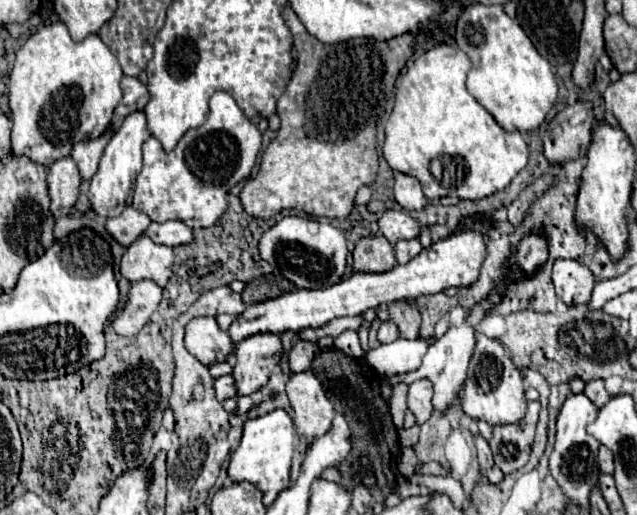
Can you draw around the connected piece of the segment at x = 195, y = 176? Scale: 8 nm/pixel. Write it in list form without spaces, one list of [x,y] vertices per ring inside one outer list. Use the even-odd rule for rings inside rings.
[[[216,92],[210,100],[208,120],[198,128],[190,128],[178,140],[174,150],[166,152],[162,148],[160,140],[154,138],[154,136],[150,136],[144,142],[144,146],[142,146],[144,166],[142,166],[140,174],[136,176],[132,206],[138,208],[140,212],[148,214],[152,218],[152,222],[182,220],[184,224],[190,224],[190,228],[214,226],[228,208],[228,202],[226,202],[228,190],[234,188],[240,180],[250,176],[250,172],[254,168],[254,162],[256,162],[256,156],[258,156],[258,150],[260,150],[260,142],[262,142],[260,130],[240,112],[234,98],[228,92]]]

